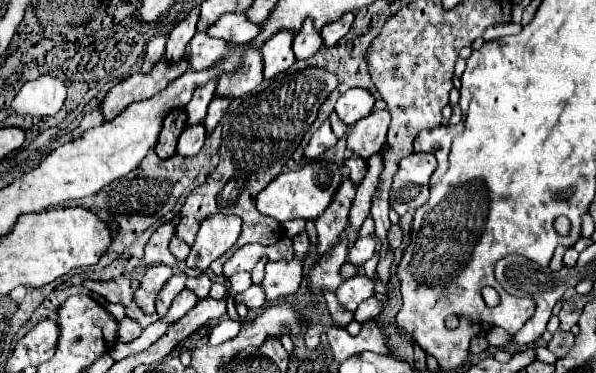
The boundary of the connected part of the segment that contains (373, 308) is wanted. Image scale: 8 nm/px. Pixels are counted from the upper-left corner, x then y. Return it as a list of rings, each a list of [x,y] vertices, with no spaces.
[[[369,297],[363,303],[359,303],[359,307],[355,311],[355,321],[359,321],[359,323],[371,321],[371,319],[375,319],[381,313],[381,309],[383,309],[381,301],[377,301],[375,297]]]

